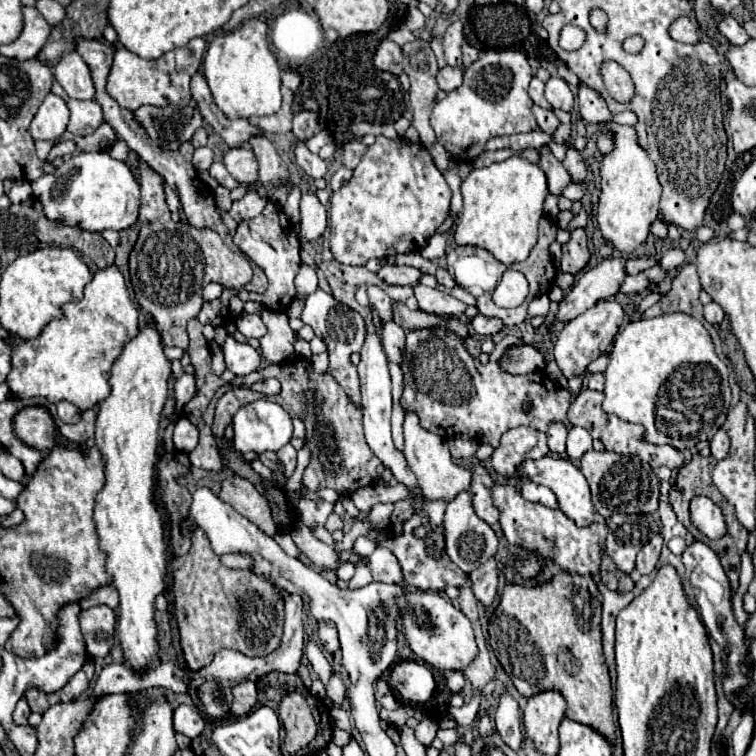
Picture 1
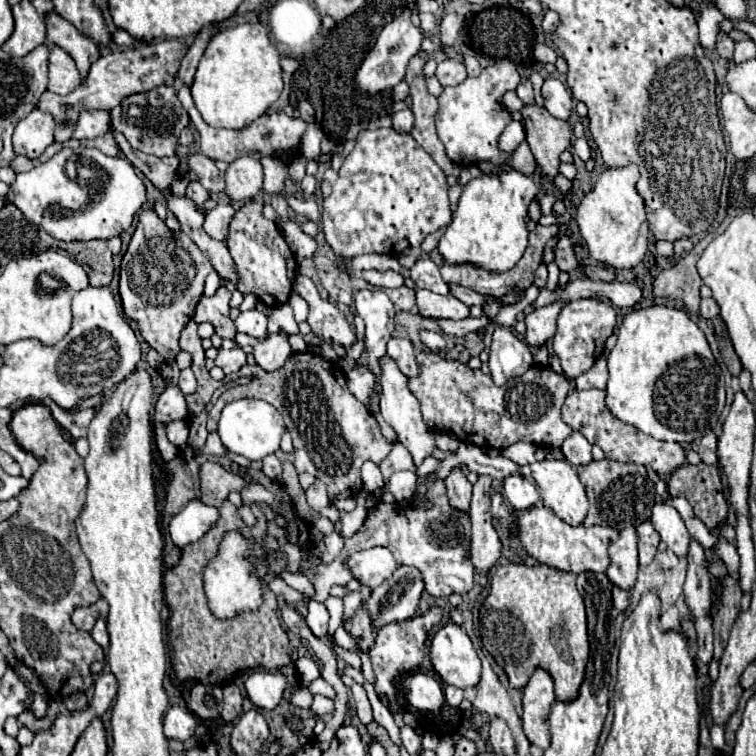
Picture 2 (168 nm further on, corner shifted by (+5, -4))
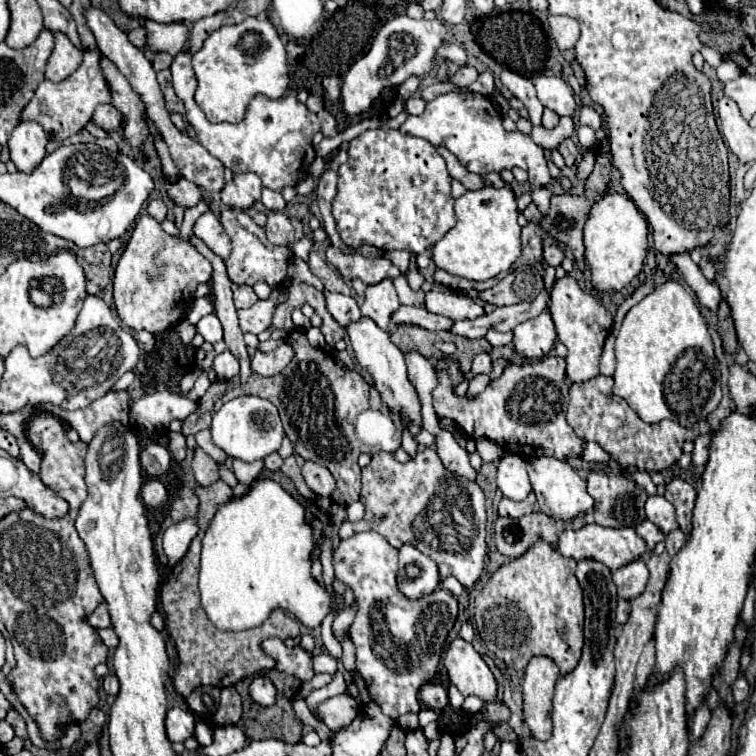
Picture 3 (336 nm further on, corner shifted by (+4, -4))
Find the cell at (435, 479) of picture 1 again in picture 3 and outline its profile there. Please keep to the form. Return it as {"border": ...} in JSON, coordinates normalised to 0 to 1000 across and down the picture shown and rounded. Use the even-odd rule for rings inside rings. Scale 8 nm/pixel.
{"border":[[[478,419],[475,425],[462,427],[459,430],[459,443],[462,443],[464,459],[470,464],[472,480],[493,499],[496,512],[507,525],[507,533],[517,544],[525,544],[533,554],[541,554],[544,557],[541,570],[546,575],[552,575],[554,567],[557,567],[557,536],[554,536],[552,517],[546,515],[546,509],[538,501],[538,485],[536,485],[533,467],[528,467],[528,462],[522,462],[522,456],[515,448],[515,440],[501,435],[501,430],[496,430],[496,425],[491,425],[488,419]]]}

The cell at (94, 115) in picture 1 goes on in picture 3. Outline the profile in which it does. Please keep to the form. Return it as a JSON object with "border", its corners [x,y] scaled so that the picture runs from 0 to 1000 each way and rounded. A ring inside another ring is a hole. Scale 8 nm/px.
{"border":[[[142,136],[142,139],[131,139],[131,142],[126,144],[123,163],[128,163],[128,165],[131,165],[134,171],[139,171],[142,176],[157,171],[160,160],[163,160],[163,152],[160,152],[149,139],[144,139],[144,136]]]}

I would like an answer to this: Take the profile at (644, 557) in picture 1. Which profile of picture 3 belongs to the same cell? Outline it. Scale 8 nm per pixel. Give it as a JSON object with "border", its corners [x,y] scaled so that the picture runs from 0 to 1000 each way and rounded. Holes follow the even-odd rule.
{"border":[[[856,687],[843,694],[843,708],[848,708],[853,713],[853,718],[856,718],[856,724],[861,729],[872,716],[880,716],[880,705],[872,697],[866,697],[861,689],[856,689]]]}

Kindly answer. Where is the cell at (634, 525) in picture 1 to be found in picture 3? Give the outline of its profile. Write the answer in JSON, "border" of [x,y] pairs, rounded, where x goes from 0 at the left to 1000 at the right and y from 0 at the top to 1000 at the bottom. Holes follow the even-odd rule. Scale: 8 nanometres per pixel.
{"border":[[[843,739],[816,755],[811,755],[811,771],[816,774],[821,792],[840,792],[853,782],[858,766],[858,755],[851,739]]]}

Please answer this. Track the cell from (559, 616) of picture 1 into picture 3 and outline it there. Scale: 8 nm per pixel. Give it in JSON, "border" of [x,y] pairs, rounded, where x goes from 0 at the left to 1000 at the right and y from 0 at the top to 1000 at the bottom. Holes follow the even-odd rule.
{"border":[[[713,713],[702,726],[697,726],[697,731],[692,731],[689,737],[684,737],[684,739],[663,747],[663,750],[647,763],[647,769],[642,771],[642,776],[628,787],[628,816],[626,816],[626,819],[628,819],[628,827],[634,829],[634,840],[636,840],[639,851],[642,851],[642,856],[644,856],[647,861],[652,861],[660,872],[665,872],[665,874],[671,877],[671,882],[676,882],[676,885],[681,885],[681,888],[692,888],[692,885],[697,882],[697,877],[700,877],[702,869],[708,869],[708,866],[724,866],[724,869],[729,869],[729,872],[737,877],[737,882],[742,885],[742,893],[753,890],[753,888],[761,885],[761,880],[766,877],[769,856],[771,856],[771,782],[769,782],[769,775],[763,771],[763,763],[761,763],[761,739],[745,737],[745,734],[737,729],[734,721]]]}

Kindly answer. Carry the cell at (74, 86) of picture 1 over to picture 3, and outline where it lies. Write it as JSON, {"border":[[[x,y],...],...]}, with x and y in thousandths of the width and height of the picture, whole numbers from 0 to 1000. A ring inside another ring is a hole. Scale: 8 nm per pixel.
{"border":[[[73,44],[73,65],[62,81],[60,102],[67,107],[83,107],[107,86],[107,81],[110,67],[99,65],[99,60],[94,60],[94,54],[83,49],[83,44]]]}

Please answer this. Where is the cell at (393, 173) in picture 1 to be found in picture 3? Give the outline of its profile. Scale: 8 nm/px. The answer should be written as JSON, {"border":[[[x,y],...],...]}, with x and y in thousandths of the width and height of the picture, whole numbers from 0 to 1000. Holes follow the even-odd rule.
{"border":[[[522,171],[480,173],[462,189],[462,210],[448,221],[446,258],[440,263],[440,287],[446,290],[446,306],[456,324],[493,324],[507,332],[536,329],[541,335],[560,335],[575,319],[581,319],[599,298],[599,261],[597,261],[597,231],[578,197],[557,181],[533,179]]]}

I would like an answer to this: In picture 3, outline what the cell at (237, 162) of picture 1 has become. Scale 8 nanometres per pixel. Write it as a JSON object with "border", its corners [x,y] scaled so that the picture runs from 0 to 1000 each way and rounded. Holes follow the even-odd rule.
{"border":[[[316,229],[295,247],[292,266],[308,276],[329,276],[345,263],[345,250],[348,245],[337,229]]]}

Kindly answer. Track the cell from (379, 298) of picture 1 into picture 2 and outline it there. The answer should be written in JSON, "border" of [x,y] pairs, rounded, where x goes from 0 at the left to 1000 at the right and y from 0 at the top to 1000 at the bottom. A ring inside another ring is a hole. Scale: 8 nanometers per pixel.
{"border":[[[484,382],[471,388],[468,406],[484,427],[484,451],[474,483],[487,485],[497,496],[495,520],[503,522],[505,483],[500,483],[500,478],[511,470],[511,454],[521,438],[521,403],[508,385]]]}

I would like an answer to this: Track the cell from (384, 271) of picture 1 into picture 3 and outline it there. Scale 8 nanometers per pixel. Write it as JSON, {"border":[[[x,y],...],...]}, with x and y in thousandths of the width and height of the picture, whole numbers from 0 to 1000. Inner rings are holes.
{"border":[[[440,324],[433,327],[430,332],[433,345],[454,364],[454,369],[478,369],[483,377],[496,377],[507,369],[522,369],[530,364],[530,358],[509,340],[475,340],[467,335],[454,335],[443,329]]]}

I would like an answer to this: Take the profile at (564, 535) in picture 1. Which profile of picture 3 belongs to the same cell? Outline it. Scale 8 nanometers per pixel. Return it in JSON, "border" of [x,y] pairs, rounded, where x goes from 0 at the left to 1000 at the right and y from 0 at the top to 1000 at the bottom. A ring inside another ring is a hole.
{"border":[[[774,694],[769,700],[763,700],[763,702],[747,700],[739,708],[739,716],[734,721],[742,729],[742,734],[747,734],[747,737],[787,739],[787,742],[803,747],[808,755],[813,755],[813,753],[819,753],[819,750],[851,737],[853,729],[858,731],[853,716],[835,697],[829,697],[829,700],[806,700],[806,697],[795,697],[795,694]]]}

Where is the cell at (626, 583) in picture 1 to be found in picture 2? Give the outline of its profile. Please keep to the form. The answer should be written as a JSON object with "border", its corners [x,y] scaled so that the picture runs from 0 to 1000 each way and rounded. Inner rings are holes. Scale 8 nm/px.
{"border":[[[810,776],[810,792],[812,792],[812,803],[817,808],[825,808],[833,800],[833,784],[823,782],[820,776]]]}

